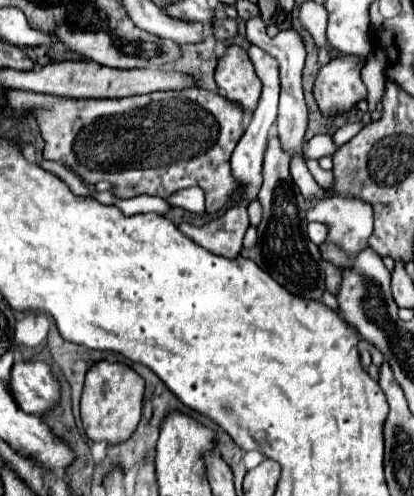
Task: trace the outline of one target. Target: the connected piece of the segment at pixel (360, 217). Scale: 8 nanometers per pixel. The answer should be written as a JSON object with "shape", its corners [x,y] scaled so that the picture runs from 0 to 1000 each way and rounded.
{"shape":[[[795,389],[780,405],[771,405],[761,417],[751,417],[742,425],[742,446],[746,450],[775,446],[775,450],[795,454],[795,474],[790,474],[785,490],[771,494],[775,514],[780,514],[780,522],[809,530],[814,538],[838,538],[838,534],[848,534],[853,514],[867,510],[877,498],[886,498],[886,482],[901,466],[901,417],[877,401]]]}

